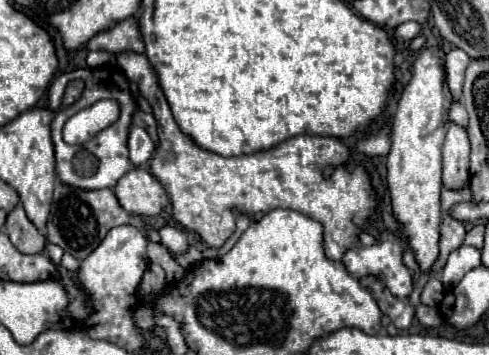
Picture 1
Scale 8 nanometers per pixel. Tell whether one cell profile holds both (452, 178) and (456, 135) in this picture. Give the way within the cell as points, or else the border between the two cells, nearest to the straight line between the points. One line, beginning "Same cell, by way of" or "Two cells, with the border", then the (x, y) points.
Same cell, by way of (455, 156)

